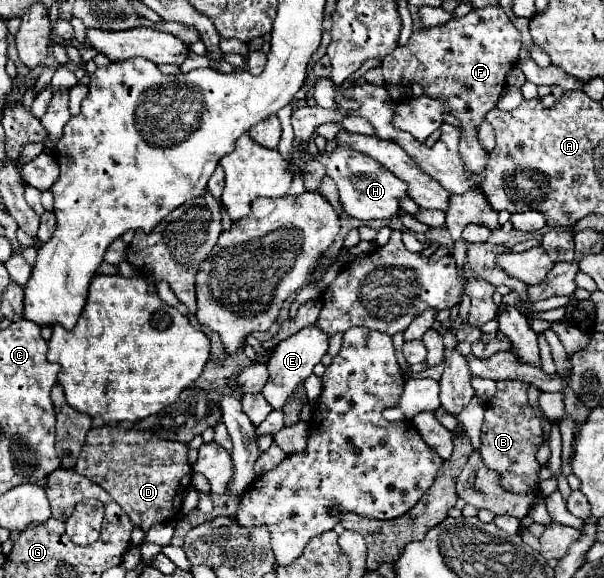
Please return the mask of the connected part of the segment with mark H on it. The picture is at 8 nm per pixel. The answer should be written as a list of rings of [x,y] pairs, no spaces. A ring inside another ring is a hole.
[[[295,143],[291,157],[293,157],[295,165],[299,165],[297,169],[301,171],[307,191],[319,189],[321,177],[329,175],[339,189],[339,199],[341,199],[343,209],[349,217],[355,217],[361,221],[373,221],[373,219],[393,219],[399,215],[401,197],[407,197],[407,185],[399,177],[389,173],[381,163],[373,161],[369,155],[363,155],[363,153],[353,151],[349,147],[335,147],[331,153],[323,151],[313,161],[303,163],[299,151],[301,151],[301,145]],[[335,173],[337,173],[337,177],[335,177]],[[347,173],[355,173],[355,175],[347,175]]]

